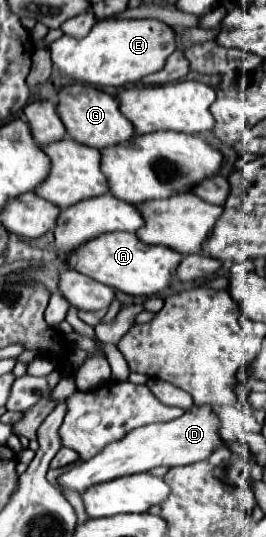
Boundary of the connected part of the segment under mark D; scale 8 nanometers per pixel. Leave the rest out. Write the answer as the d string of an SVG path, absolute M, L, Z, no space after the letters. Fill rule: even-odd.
M194 406L174 422L160 422L160 424L150 424L150 426L132 430L126 438L108 444L94 458L76 462L68 472L64 472L58 478L58 484L64 490L74 490L82 494L90 486L96 486L114 478L122 478L128 474L148 472L156 466L174 468L174 466L186 466L186 464L206 460L222 444L218 436L218 428L220 428L220 422L218 418L214 418L214 414L210 414L210 410L200 410L198 406Z

